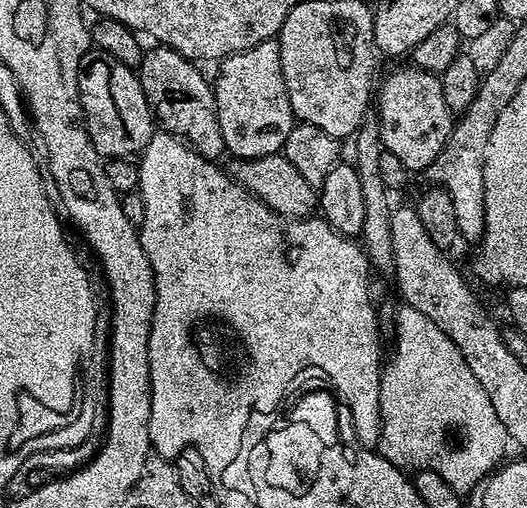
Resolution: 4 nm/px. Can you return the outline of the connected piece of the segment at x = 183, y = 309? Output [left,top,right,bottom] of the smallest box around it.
[137,131,383,487]

